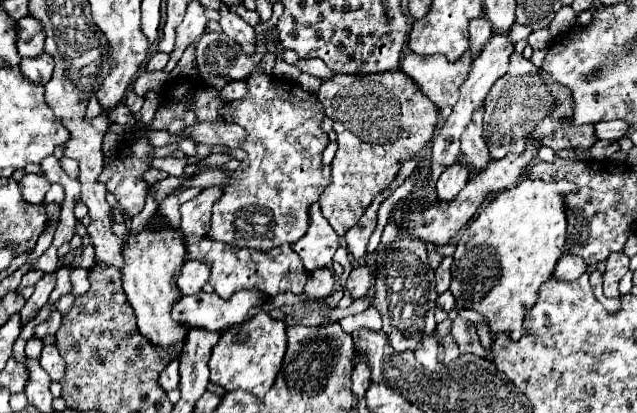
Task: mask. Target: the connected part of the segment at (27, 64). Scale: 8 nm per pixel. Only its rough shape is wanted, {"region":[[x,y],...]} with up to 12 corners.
{"region":[[46,53],[36,59],[22,59],[20,71],[36,85],[52,77],[54,61]]}

